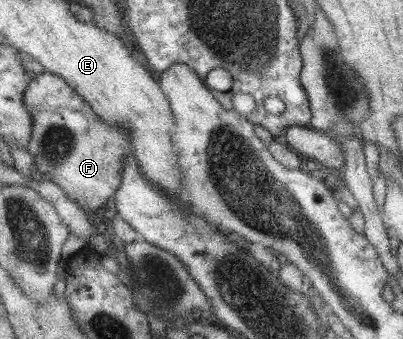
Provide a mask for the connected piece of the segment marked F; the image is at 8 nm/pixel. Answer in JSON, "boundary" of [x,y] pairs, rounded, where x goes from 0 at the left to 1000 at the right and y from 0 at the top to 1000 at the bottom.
{"boundary":[[[132,218],[87,224],[55,295],[77,357],[65,442],[82,463],[84,504],[149,549],[166,584],[228,634],[300,537],[308,460],[328,454],[318,383],[261,366],[156,233]]]}

